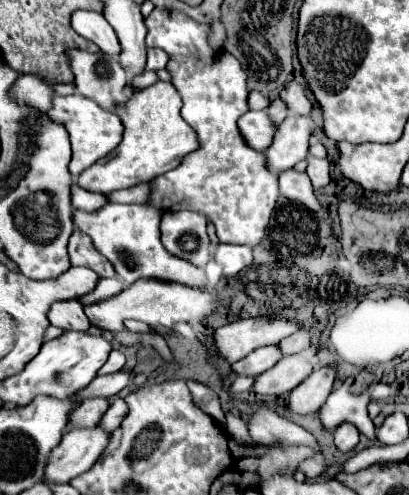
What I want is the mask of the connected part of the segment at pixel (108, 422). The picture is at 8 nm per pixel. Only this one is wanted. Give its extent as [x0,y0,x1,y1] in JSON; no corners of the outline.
[100,396,128,432]

